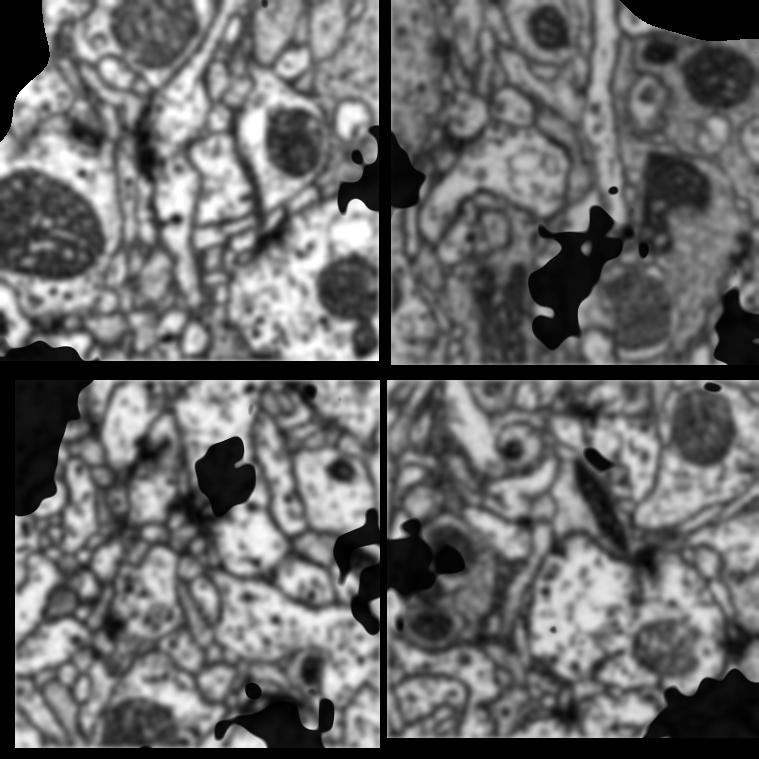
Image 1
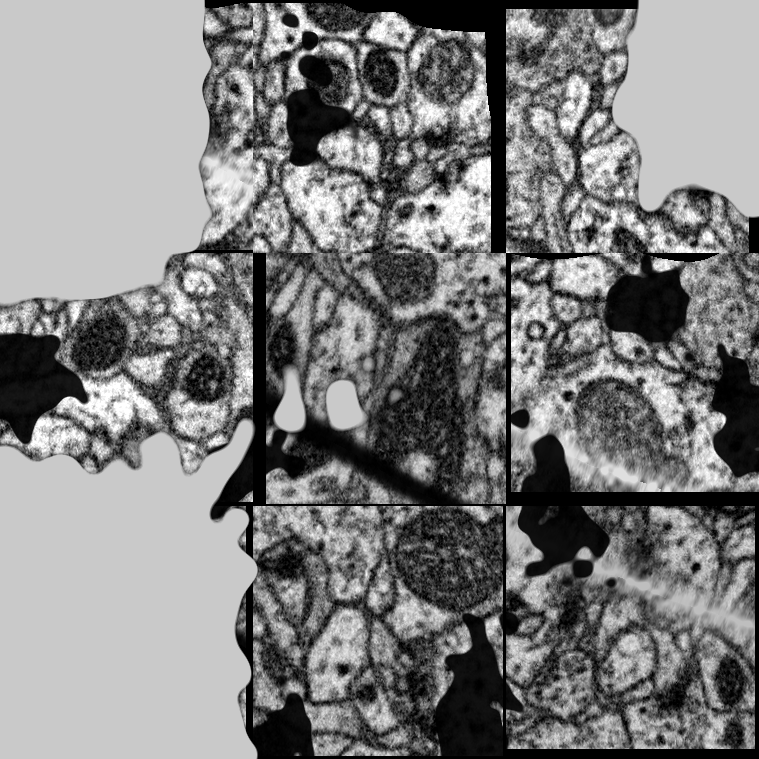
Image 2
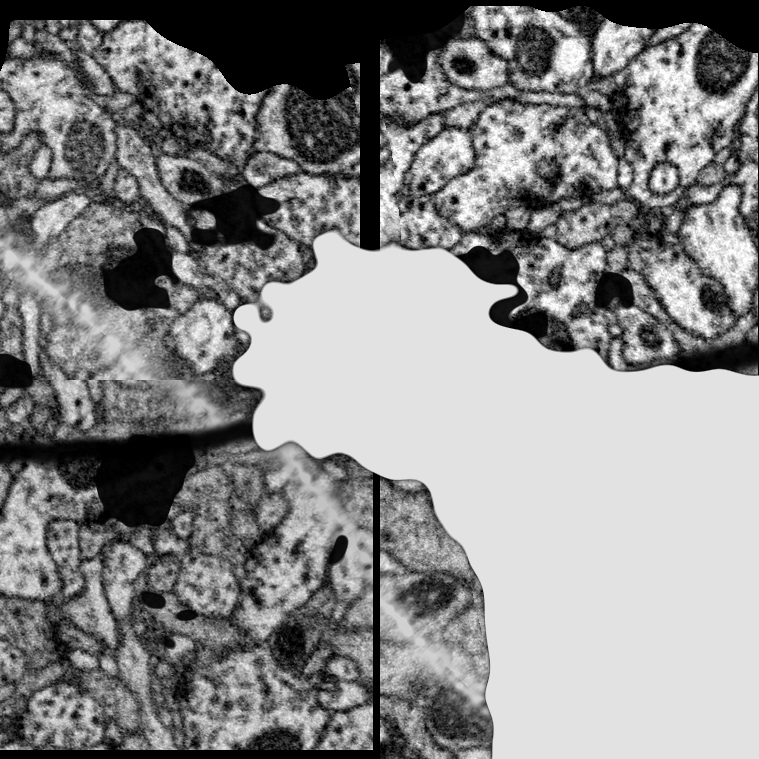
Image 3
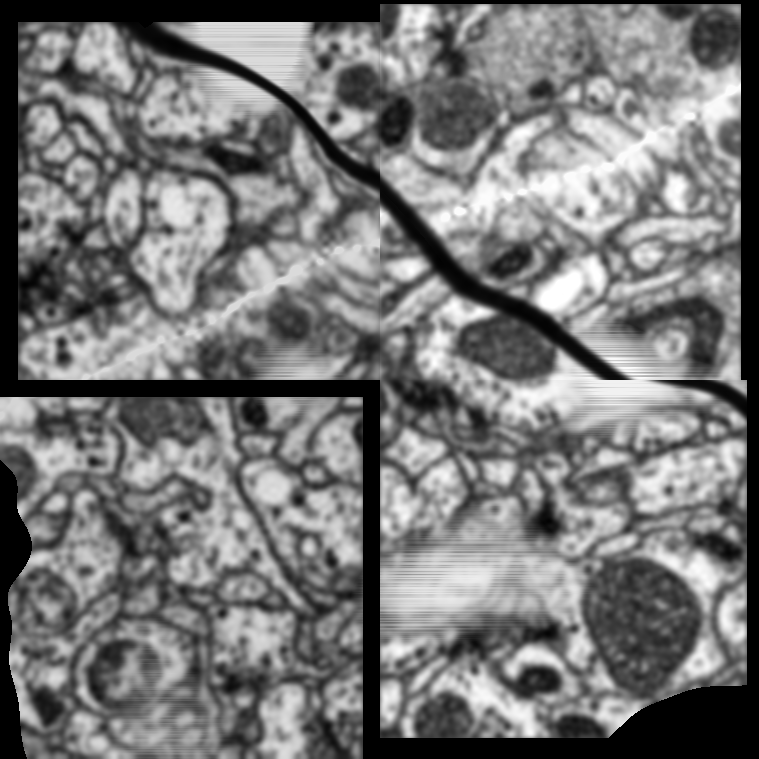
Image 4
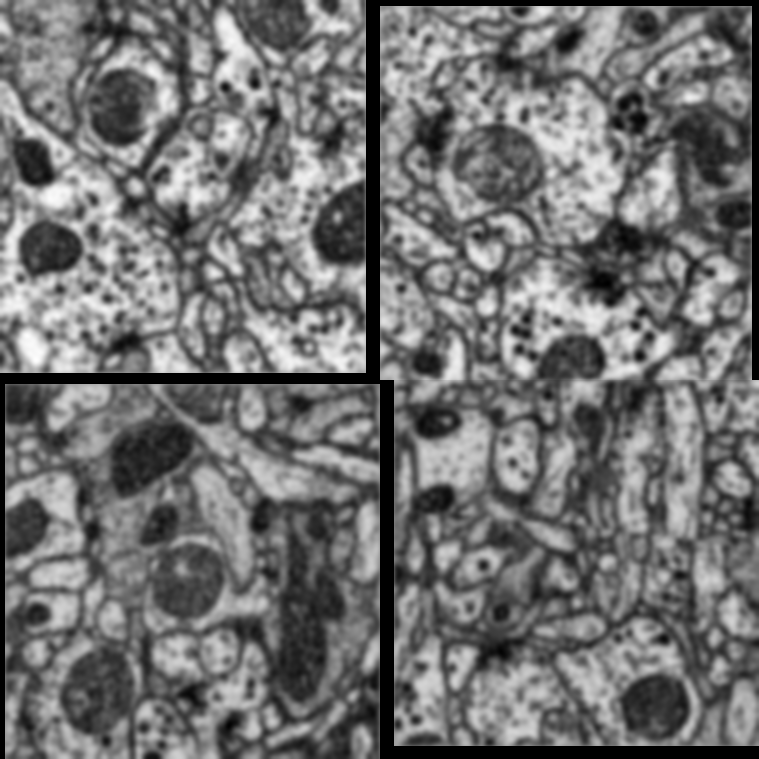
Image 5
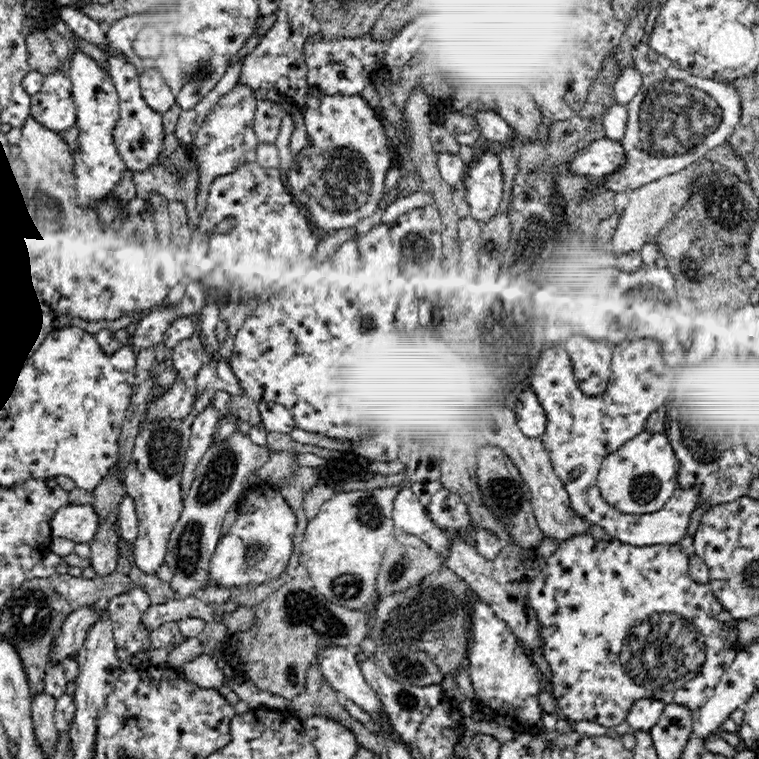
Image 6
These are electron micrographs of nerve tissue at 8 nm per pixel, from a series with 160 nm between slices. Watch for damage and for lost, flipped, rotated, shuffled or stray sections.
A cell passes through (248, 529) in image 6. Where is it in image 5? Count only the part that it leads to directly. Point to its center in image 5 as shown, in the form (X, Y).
(517, 450)

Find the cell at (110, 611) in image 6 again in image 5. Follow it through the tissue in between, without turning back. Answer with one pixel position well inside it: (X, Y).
(638, 453)

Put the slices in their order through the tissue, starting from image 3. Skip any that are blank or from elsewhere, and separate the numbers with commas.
3, 2, 4, 1, 5, 6

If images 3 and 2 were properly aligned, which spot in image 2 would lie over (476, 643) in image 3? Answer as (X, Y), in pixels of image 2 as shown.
(168, 311)

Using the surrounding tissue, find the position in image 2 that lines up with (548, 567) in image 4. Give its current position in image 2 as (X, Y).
(631, 735)

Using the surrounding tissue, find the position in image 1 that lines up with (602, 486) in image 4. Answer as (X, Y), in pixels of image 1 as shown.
(178, 247)

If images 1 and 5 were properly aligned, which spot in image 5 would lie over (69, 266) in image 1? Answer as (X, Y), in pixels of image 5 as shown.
(332, 261)

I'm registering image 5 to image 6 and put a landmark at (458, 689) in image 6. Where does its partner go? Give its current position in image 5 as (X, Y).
(697, 231)

